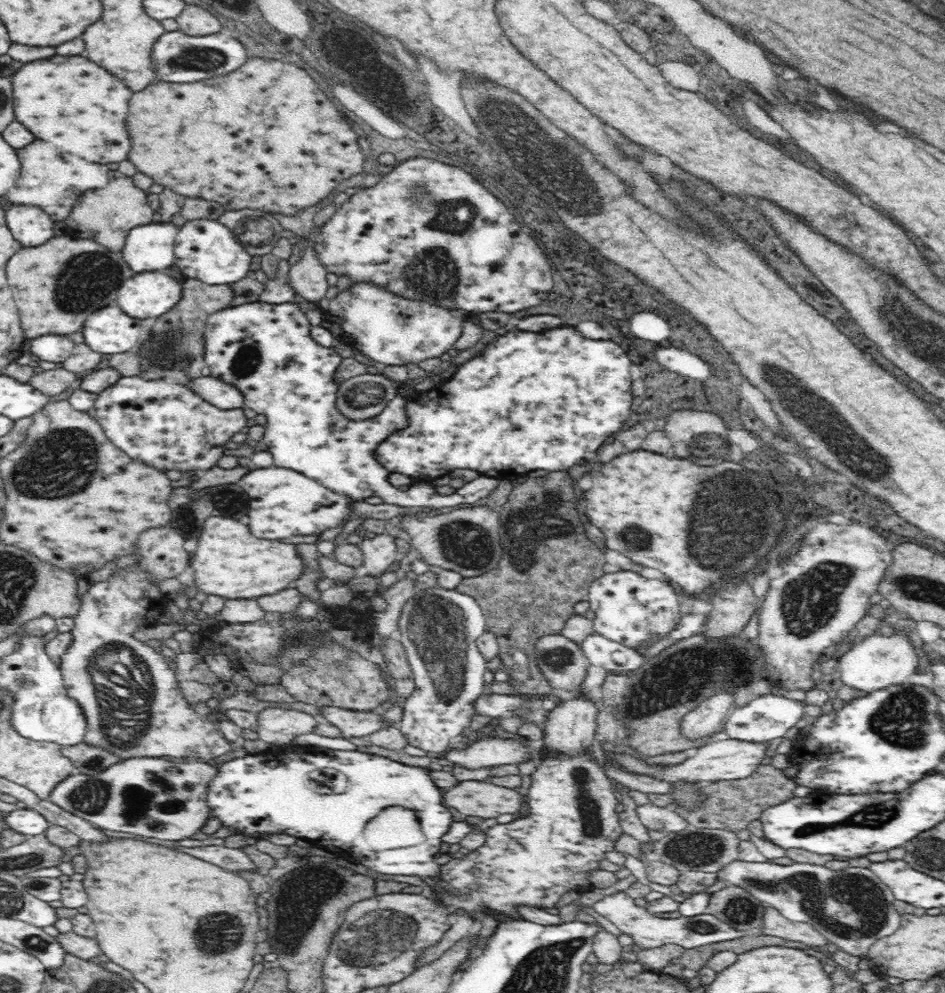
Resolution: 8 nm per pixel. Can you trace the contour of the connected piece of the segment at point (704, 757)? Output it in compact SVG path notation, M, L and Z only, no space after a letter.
M719 737L711 740L706 745L701 746L692 758L686 759L682 764L667 767L646 765L644 761L637 760L634 756L616 755L614 761L630 772L654 776L656 779L669 780L671 783L677 781L698 782L700 780L723 780L732 781L741 778L748 778L756 769L762 765L762 760L766 758L766 751L769 744L767 742L748 742L747 740L736 740L734 738Z

